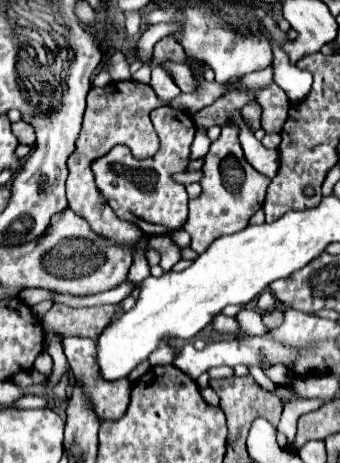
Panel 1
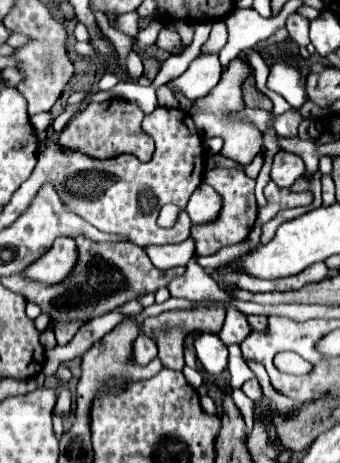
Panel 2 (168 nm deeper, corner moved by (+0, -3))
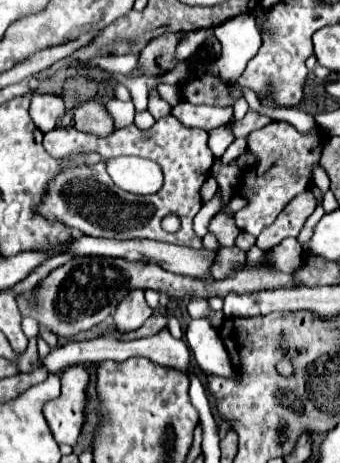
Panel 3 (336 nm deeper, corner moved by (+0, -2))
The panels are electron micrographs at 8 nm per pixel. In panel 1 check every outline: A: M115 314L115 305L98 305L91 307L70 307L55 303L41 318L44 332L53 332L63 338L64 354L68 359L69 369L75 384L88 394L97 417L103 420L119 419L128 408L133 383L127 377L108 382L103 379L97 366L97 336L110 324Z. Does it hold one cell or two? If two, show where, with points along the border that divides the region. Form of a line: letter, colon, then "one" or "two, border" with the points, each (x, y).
A: two, border (63, 338), (75, 335), (91, 337), (96, 340)

